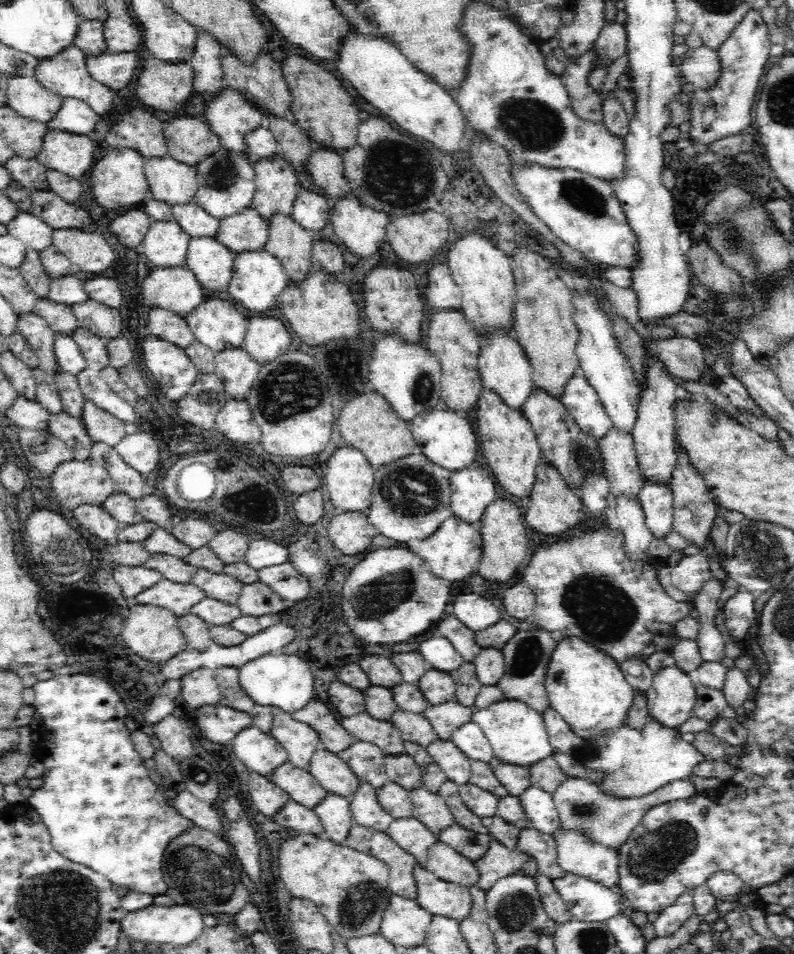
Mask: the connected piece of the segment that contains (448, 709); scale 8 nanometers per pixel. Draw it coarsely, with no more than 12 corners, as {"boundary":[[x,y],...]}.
{"boundary":[[455,700],[429,705],[423,715],[438,739],[451,740],[476,708]]}

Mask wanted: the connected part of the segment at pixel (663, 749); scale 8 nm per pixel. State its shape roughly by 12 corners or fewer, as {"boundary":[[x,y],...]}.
{"boundary":[[649,717],[594,738],[600,791],[641,797],[689,779],[706,756]]}

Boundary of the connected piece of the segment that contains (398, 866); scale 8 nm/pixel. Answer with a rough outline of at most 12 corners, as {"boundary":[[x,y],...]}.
{"boundary":[[354,825],[343,844],[388,864],[394,896],[417,898],[416,857],[387,832]]}

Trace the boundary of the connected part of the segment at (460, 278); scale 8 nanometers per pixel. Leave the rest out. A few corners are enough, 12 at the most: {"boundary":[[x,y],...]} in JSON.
{"boundary":[[482,232],[447,262],[465,319],[481,335],[513,328],[513,260]]}

